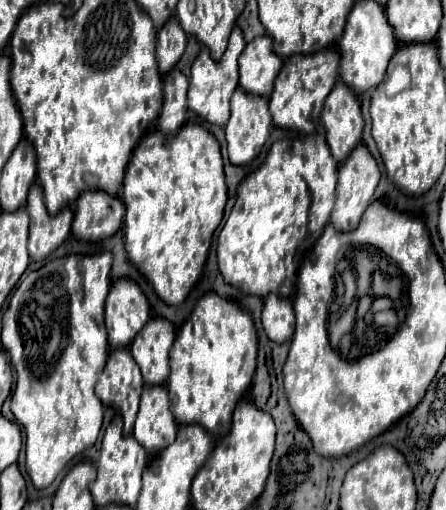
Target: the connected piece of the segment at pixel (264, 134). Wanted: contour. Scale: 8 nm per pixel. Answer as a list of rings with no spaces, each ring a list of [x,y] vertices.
[[[237,89],[231,99],[231,117],[225,125],[231,165],[247,165],[253,161],[269,139],[271,127],[267,99]]]

